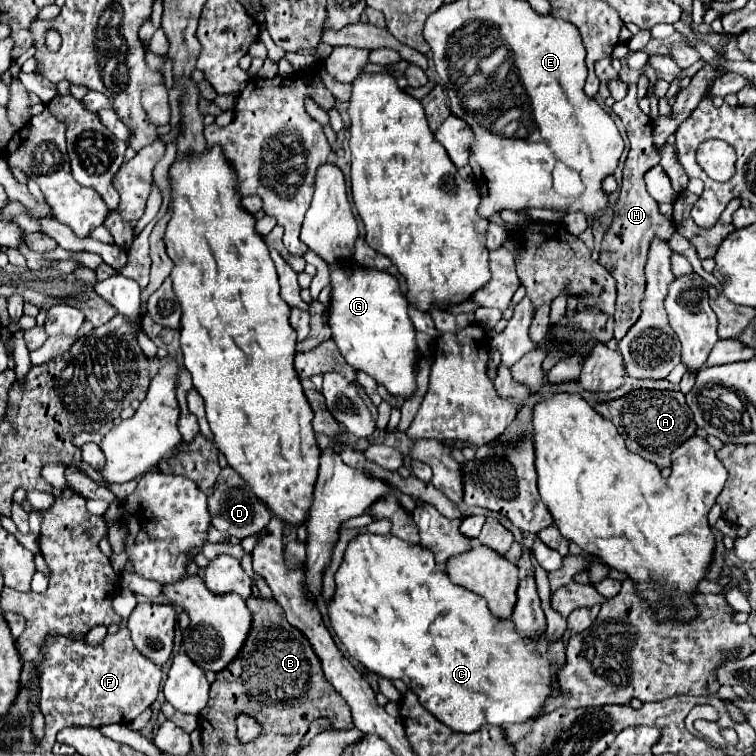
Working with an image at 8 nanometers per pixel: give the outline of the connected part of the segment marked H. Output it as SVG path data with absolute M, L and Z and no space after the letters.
M636 83L628 85L628 93L622 101L616 101L612 111L622 119L628 139L630 139L630 151L624 163L624 175L622 175L622 187L620 187L620 199L614 209L614 223L610 231L606 231L600 251L600 265L610 271L610 275L616 279L618 299L616 299L616 329L614 337L622 339L626 331L636 323L640 317L640 301L644 297L644 263L648 245L654 237L670 239L674 231L672 219L666 219L658 211L658 203L650 197L644 185L644 173L660 163L660 153L652 145L652 119L644 115L636 103Z

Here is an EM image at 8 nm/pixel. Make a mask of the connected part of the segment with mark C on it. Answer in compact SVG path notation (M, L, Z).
M360 533L356 535L346 551L344 551L344 559L336 571L336 591L328 603L328 617L332 623L334 633L340 637L342 645L346 647L348 655L356 661L360 661L366 669L374 671L380 677L386 679L400 679L404 681L420 699L420 703L424 705L424 709L428 709L434 717L438 717L444 725L452 727L454 731L462 731L462 733L474 733L478 731L482 725L504 725L504 723L524 723L526 719L534 717L540 713L540 707L544 705L544 699L550 695L550 663L558 661L558 665L564 665L564 645L562 641L554 643L552 647L546 647L546 637L538 639L530 639L528 637L520 637L514 631L514 625L510 619L498 619L488 611L488 605L482 597L478 597L476 593L454 585L450 581L450 577L446 575L446 571L442 571L436 563L434 563L434 553L430 549L424 549L422 545L412 545L406 543L402 539L398 539L396 535L372 535L372 533Z

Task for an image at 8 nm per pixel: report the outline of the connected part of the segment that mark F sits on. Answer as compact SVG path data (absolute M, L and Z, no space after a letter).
M122 627L116 635L106 635L104 643L90 647L84 641L70 641L68 637L48 637L42 647L42 675L40 675L40 711L44 715L44 741L40 741L40 751L50 753L56 741L56 733L68 725L102 727L110 723L132 723L146 707L150 707L158 695L162 671L160 665L148 661L132 643L130 633Z

